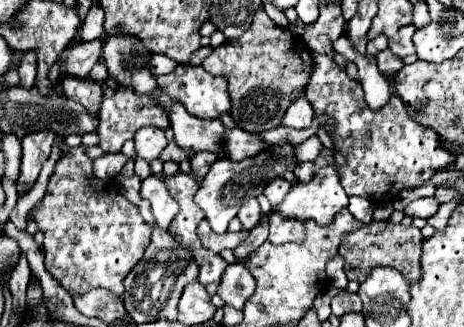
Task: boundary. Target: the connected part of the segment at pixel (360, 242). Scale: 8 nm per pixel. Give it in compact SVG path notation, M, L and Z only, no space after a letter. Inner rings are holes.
M372 222L362 226L360 230L344 234L338 254L344 258L344 272L348 280L364 282L372 268L390 266L398 270L408 282L416 282L420 278L422 238L420 238L420 230L414 226L392 224L392 222Z

